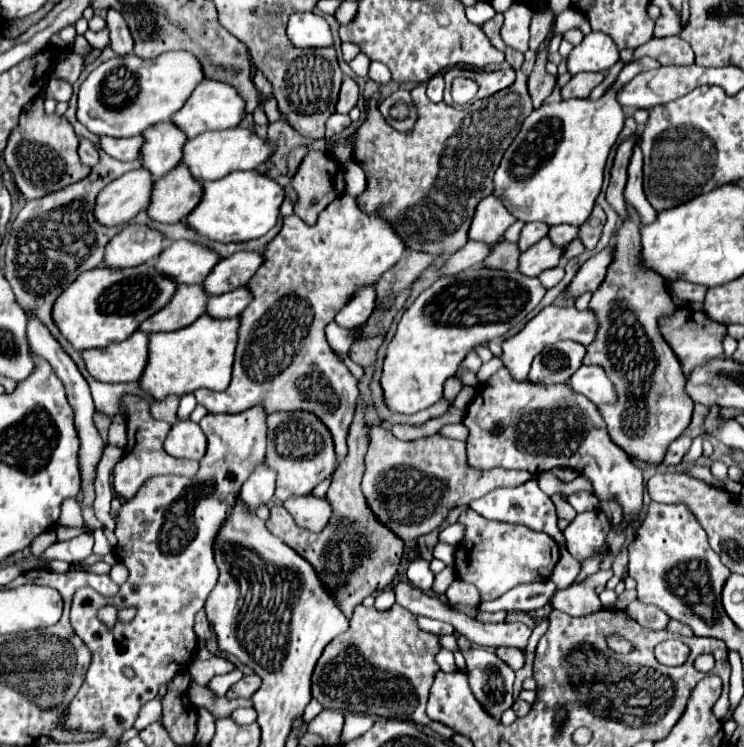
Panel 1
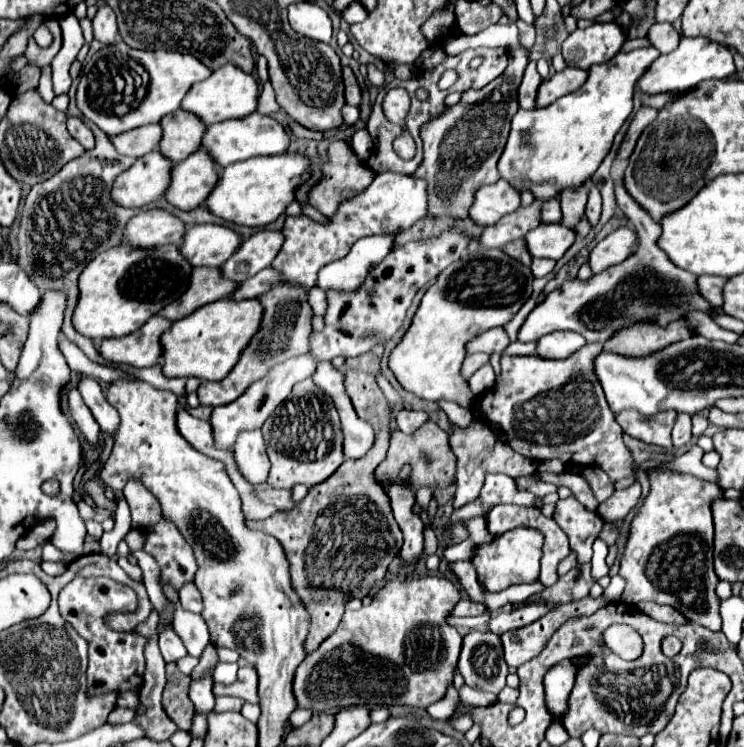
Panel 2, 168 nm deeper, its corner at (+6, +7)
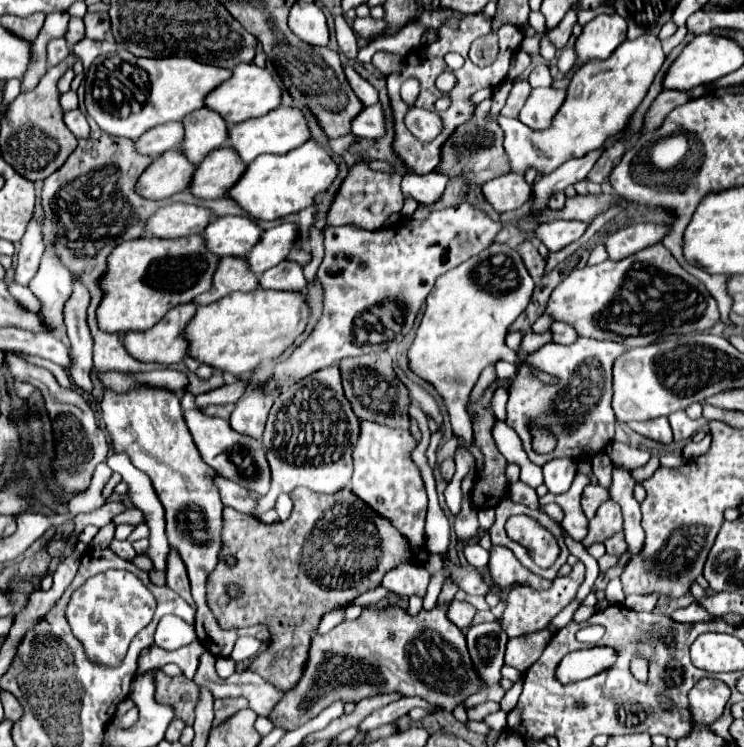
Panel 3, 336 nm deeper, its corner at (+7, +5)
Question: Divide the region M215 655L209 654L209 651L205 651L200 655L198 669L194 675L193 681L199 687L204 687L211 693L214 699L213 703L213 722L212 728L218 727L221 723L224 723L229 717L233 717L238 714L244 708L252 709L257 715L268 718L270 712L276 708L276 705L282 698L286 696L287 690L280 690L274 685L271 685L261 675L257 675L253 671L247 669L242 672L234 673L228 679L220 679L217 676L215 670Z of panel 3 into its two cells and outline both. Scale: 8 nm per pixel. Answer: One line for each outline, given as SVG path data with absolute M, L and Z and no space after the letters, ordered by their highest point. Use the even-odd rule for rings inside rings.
M207 650L203 652L193 678L194 683L206 688L214 700L225 697L246 698L249 709L268 718L270 712L286 696L287 690L277 689L261 675L247 669L235 672L228 679L220 679L215 670L215 662L215 655L209 654Z
M225 697L214 700L212 728L218 727L218 725L224 723L226 719L233 717L248 706L248 700L242 697Z

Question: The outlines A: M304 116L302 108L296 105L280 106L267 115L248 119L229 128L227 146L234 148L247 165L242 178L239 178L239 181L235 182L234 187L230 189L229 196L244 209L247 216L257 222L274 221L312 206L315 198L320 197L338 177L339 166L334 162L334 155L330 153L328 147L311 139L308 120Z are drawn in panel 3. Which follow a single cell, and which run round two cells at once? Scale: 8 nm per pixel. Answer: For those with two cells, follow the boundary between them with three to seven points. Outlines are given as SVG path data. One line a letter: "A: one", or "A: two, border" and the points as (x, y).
A: two, border (310, 139), (285, 153), (260, 154), (247, 166)

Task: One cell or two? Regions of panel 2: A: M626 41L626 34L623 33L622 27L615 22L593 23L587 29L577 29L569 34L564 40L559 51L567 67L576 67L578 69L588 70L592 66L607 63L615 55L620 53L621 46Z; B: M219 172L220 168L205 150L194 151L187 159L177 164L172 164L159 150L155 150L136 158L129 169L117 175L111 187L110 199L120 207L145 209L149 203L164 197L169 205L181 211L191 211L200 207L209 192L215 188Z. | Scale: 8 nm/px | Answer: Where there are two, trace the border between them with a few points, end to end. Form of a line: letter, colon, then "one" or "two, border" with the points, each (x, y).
A: one
B: two, border (172, 164), (169, 171), (169, 183), (164, 190), (164, 196)

